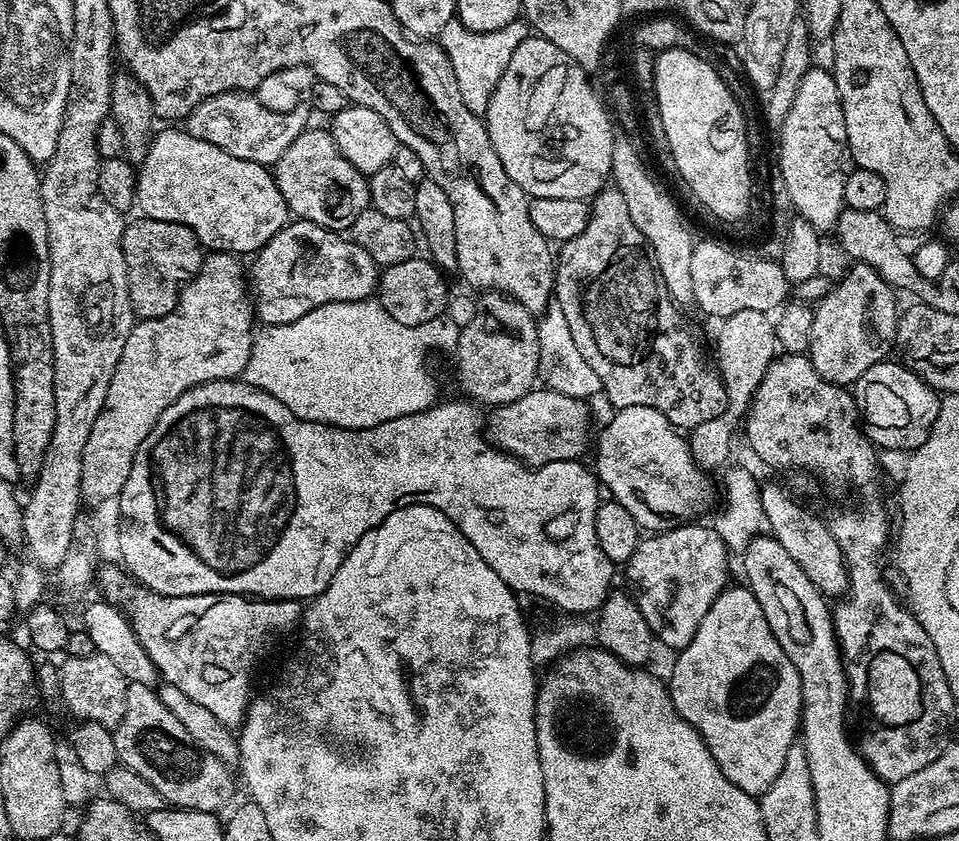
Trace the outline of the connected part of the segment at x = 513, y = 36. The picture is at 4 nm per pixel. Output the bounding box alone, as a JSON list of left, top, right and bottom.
[438,18,530,117]

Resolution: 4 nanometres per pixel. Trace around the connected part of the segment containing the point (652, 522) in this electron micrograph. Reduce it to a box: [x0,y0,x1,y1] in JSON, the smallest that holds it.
[596,406,712,534]

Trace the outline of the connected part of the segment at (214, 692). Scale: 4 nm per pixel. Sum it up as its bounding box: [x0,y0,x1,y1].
[98,563,302,730]

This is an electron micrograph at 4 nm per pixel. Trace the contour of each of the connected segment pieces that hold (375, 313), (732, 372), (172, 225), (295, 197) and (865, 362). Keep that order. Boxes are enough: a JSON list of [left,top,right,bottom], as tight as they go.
[[242,298,461,428],[715,310,777,430],[122,219,206,320],[274,126,370,233],[808,262,897,386]]

